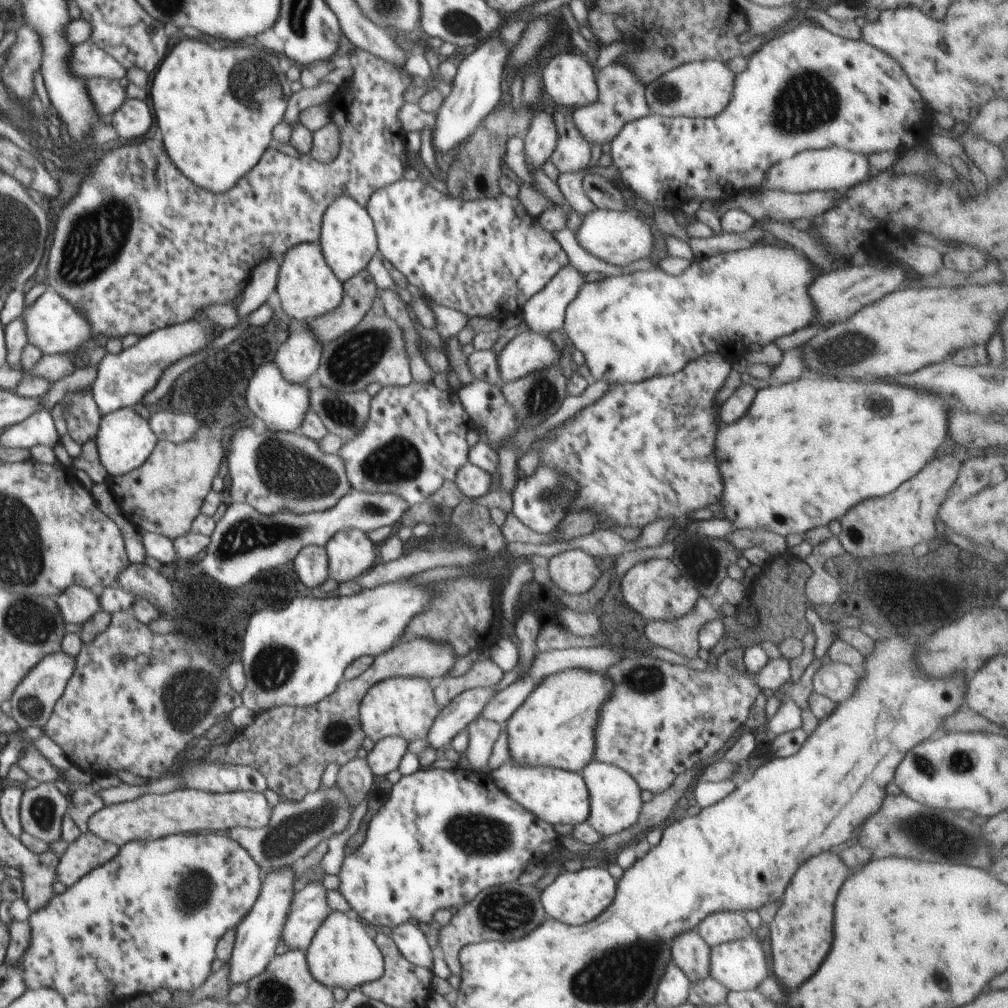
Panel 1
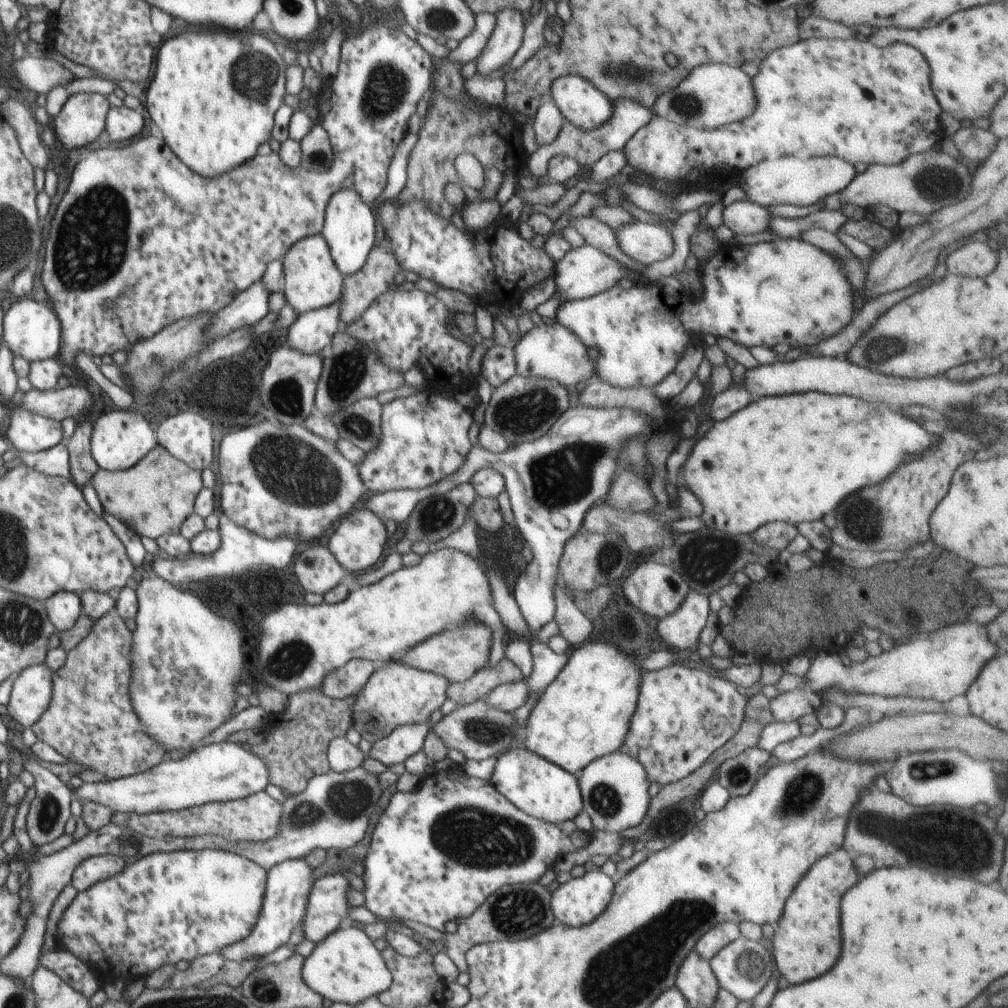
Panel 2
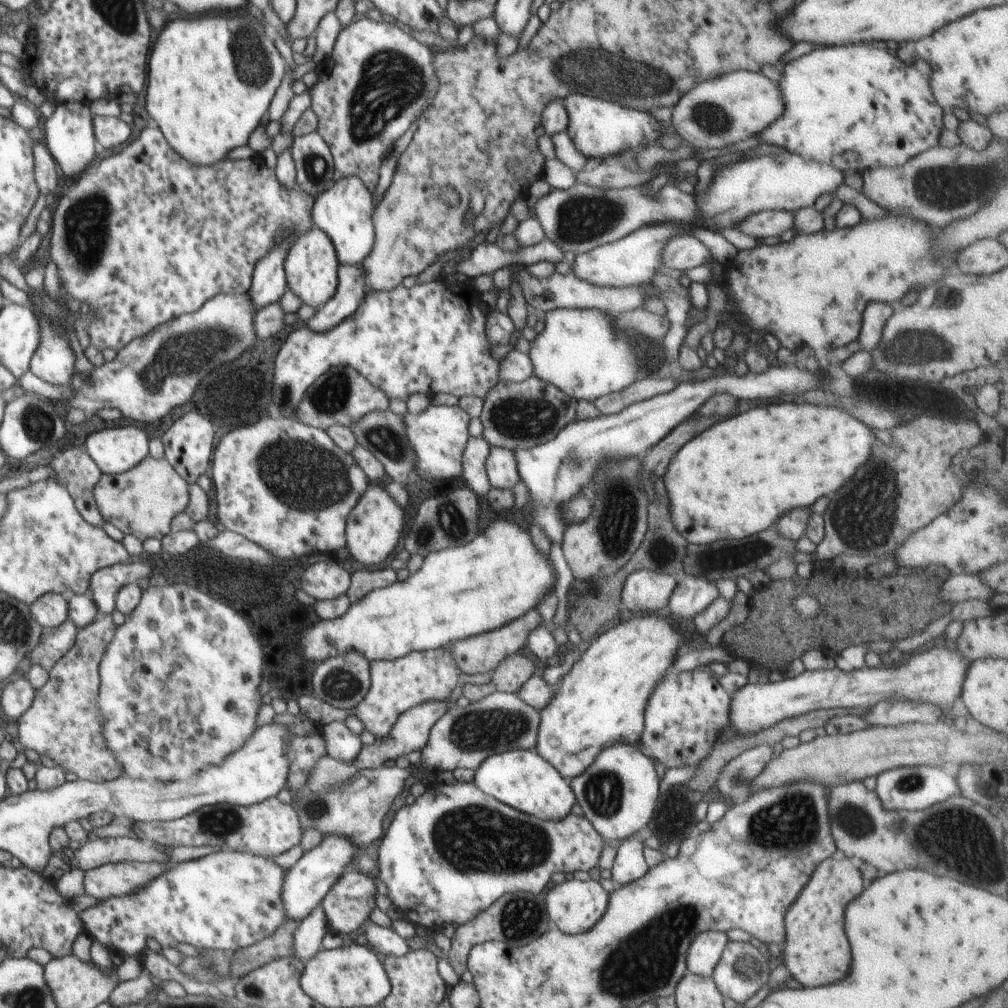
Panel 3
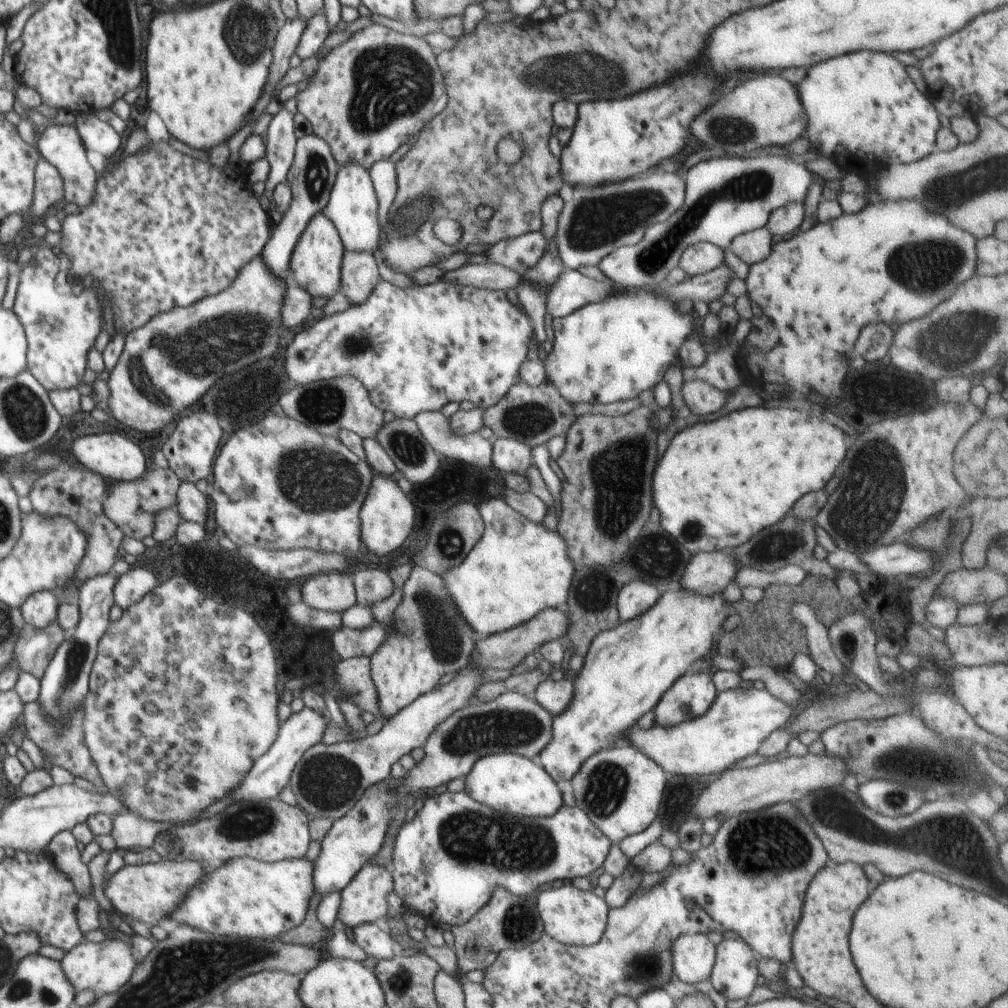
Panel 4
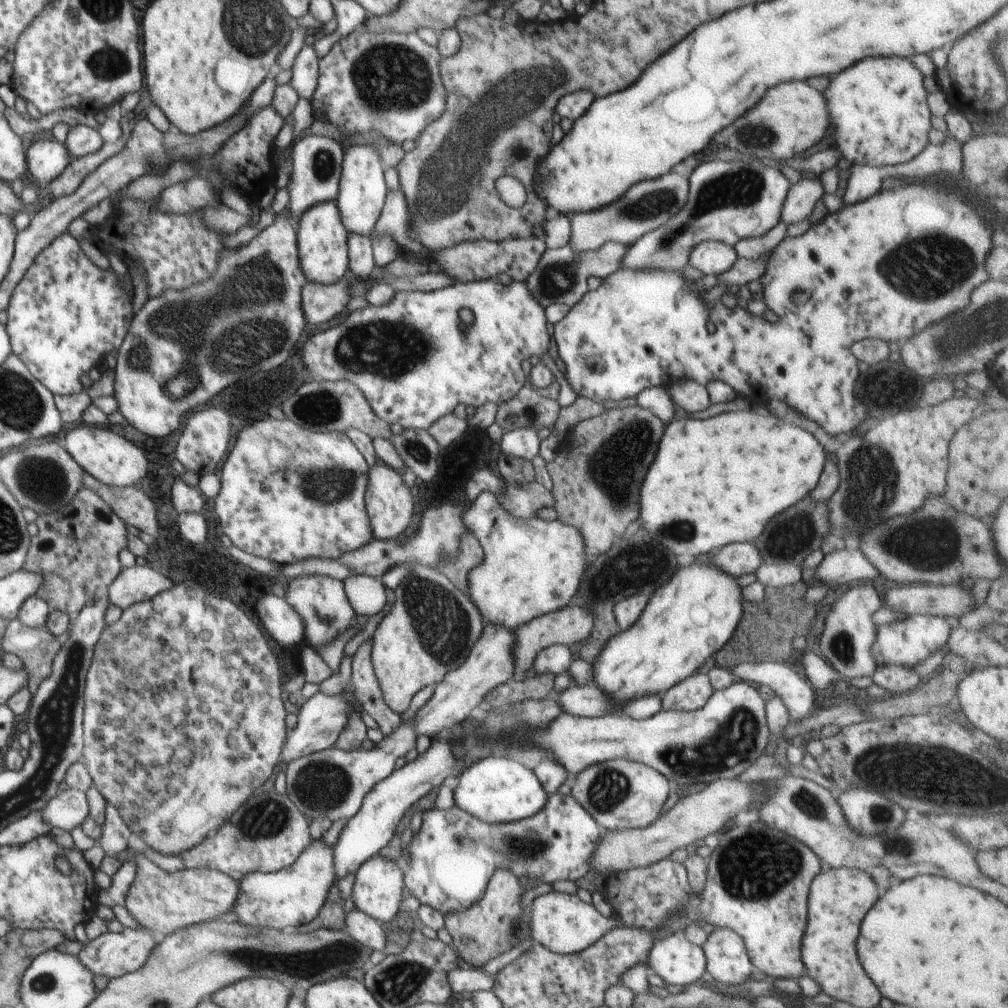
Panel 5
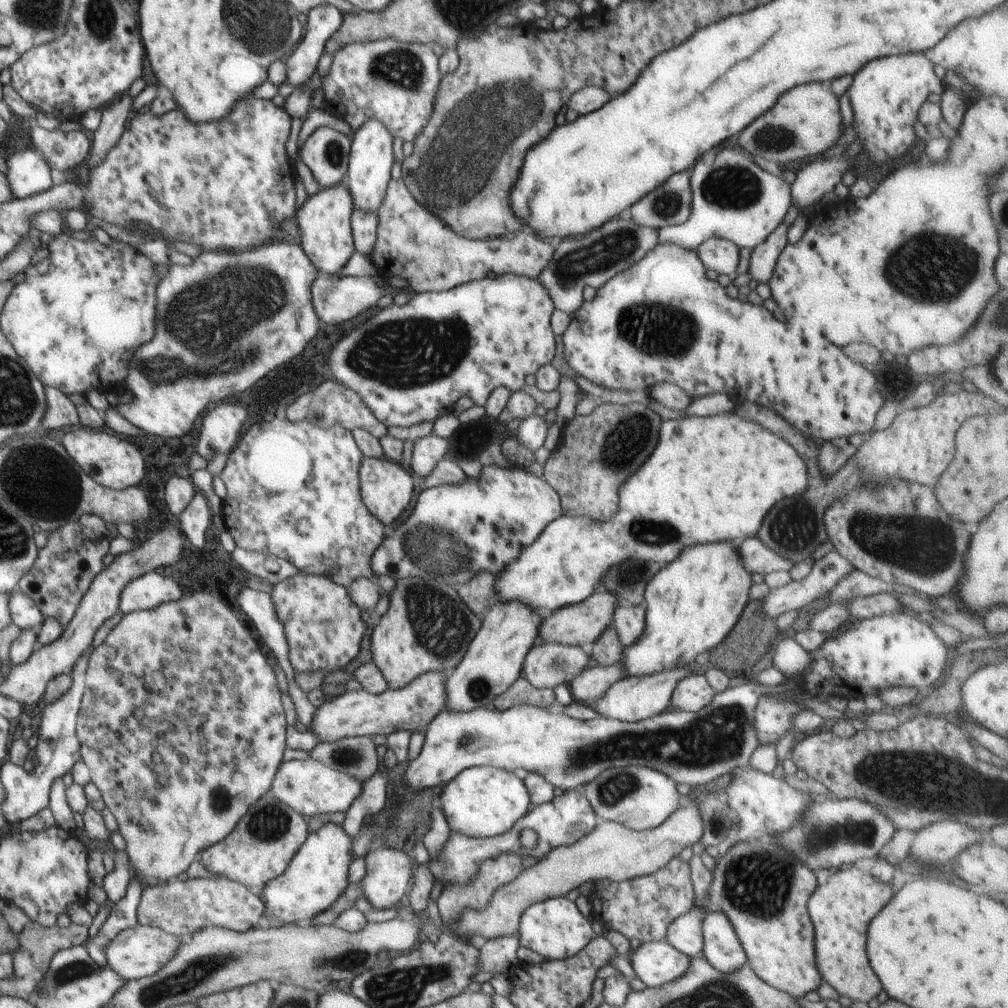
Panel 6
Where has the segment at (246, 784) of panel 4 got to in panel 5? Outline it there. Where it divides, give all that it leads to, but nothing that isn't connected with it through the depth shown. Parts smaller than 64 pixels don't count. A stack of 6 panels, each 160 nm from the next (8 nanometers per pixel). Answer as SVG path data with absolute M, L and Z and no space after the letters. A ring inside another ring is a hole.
M351 690L350 693L340 693L339 695L327 695L319 692L310 697L298 710L297 726L294 730L287 732L287 739L282 747L280 766L277 771L286 767L286 764L294 759L334 747L340 733L349 721L349 716L359 711L363 714L363 706Z

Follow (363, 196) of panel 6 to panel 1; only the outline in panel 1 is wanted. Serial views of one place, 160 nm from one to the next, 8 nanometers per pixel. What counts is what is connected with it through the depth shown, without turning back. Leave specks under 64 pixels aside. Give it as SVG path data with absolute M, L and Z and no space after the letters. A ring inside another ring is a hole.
M348 195L334 199L334 202L326 209L321 222L319 246L326 262L342 282L346 282L358 272L366 269L368 262L379 250L374 221L367 209Z

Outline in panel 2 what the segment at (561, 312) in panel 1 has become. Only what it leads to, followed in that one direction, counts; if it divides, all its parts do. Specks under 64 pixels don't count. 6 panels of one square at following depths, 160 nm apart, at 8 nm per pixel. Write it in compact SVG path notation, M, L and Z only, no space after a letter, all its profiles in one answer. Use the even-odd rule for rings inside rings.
M585 243L582 247L570 249L563 256L554 268L553 278L557 286L556 291L566 296L565 301L571 301L585 299L620 285L622 278L627 276L626 269L618 260Z

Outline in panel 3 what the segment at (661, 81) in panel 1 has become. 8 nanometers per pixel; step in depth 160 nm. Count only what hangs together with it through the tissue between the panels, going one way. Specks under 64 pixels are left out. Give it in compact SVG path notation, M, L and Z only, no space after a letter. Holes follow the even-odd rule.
M738 71L722 75L716 79L702 81L694 90L682 95L672 114L672 126L680 138L689 142L692 147L702 148L702 150L722 150L722 148L732 146L736 142L739 144L740 140L758 135L775 120L778 120L784 111L785 104L781 98L778 84L770 82L770 79L763 74Z

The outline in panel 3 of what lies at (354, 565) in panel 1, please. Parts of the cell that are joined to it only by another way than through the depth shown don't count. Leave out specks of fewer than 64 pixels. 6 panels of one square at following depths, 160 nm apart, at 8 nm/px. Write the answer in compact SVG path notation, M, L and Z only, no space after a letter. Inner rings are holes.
M369 483L358 504L347 516L346 548L352 560L361 564L380 564L396 550L400 536L404 530L404 510L396 504L396 500L378 484Z

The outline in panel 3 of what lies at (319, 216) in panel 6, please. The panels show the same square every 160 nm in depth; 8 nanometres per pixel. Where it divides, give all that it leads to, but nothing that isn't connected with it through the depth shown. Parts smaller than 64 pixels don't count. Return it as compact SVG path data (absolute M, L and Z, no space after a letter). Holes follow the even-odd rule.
M312 224L308 232L296 236L287 252L284 268L288 288L302 300L304 306L321 307L336 292L339 265L336 249L330 237Z

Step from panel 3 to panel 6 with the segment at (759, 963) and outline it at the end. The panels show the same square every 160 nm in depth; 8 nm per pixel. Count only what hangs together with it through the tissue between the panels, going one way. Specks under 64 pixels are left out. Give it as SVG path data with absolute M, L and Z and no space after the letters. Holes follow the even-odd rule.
M708 910L703 918L704 958L717 970L730 974L747 962L742 943L724 911Z

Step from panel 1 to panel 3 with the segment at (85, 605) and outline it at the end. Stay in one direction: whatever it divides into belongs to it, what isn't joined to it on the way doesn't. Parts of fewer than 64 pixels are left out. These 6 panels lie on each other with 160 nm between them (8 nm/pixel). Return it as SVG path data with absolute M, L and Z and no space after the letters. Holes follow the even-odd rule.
M46 593L29 605L34 620L43 628L54 628L68 619L67 602L62 595Z

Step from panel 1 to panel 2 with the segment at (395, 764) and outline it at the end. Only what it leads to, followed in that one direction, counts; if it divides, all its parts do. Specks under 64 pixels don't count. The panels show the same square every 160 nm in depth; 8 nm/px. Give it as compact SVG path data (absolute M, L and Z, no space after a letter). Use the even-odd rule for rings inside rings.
M410 723L396 727L390 734L372 744L369 756L386 766L392 766L422 750L424 738L430 732L432 724Z

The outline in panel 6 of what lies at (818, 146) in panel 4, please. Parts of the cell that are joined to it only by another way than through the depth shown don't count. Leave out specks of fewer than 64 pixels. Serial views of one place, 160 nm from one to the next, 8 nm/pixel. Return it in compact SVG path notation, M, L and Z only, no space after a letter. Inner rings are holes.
M906 54L906 56L888 56L880 60L868 62L856 76L848 90L850 102L852 102L854 127L858 132L858 139L863 143L863 150L870 156L880 158L882 162L888 158L896 158L906 152L916 140L913 133L913 123L917 120L918 111L932 92L942 94L944 82L938 79L934 73L934 64L924 54Z

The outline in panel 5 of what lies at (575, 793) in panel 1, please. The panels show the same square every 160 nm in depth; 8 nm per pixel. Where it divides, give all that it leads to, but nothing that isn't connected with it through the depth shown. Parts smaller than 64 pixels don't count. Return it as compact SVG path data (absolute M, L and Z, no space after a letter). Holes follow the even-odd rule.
M488 754L468 768L464 768L458 778L459 781L453 794L455 806L488 824L511 823L535 815L544 808L549 797L543 784L540 784L532 770L525 768L516 761L505 758L505 755Z

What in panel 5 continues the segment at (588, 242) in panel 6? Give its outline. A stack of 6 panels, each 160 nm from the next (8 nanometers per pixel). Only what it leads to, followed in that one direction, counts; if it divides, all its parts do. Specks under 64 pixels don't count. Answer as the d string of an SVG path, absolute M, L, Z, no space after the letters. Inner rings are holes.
M612 241L605 242L598 250L584 251L577 253L572 245L566 245L557 249L546 249L544 254L540 257L534 272L530 274L526 282L532 296L546 309L550 305L566 305L572 308L589 290L587 287L587 280L590 276L594 278L601 278L604 280L613 272L621 268L624 255L628 252L630 246L616 243Z

